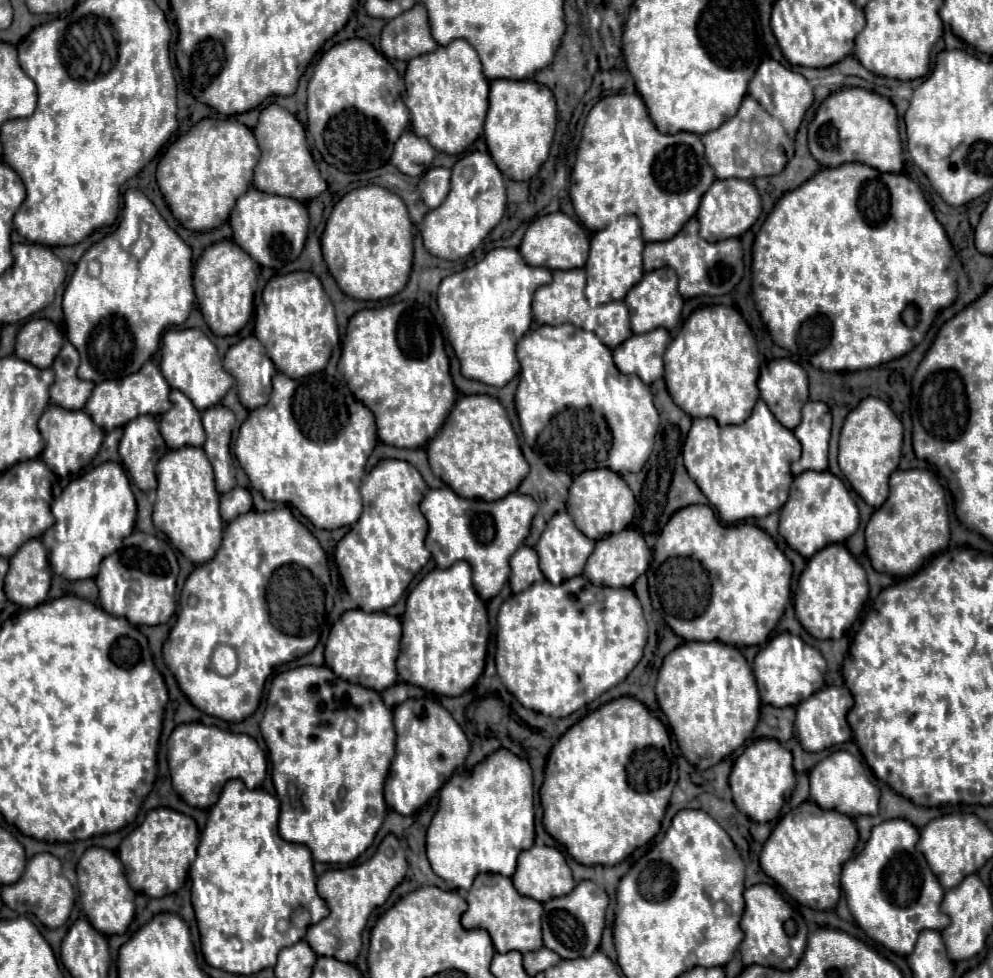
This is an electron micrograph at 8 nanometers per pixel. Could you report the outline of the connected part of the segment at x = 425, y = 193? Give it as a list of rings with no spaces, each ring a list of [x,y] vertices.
[[[445,167],[430,168],[430,172],[426,172],[426,176],[420,178],[418,190],[430,210],[440,206],[440,202],[446,198],[448,184],[450,184],[450,170]]]

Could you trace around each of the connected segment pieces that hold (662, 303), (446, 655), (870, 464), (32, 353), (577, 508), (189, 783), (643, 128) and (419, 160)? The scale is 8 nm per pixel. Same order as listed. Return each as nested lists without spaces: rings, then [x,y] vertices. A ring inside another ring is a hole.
[[[658,268],[658,270],[646,272],[644,278],[626,294],[624,302],[630,312],[630,326],[632,326],[634,334],[650,332],[660,326],[666,330],[674,330],[680,322],[682,304],[684,304],[680,292],[678,292],[678,276],[672,268]]]
[[[460,560],[446,570],[428,572],[408,594],[402,620],[398,674],[404,682],[442,696],[460,696],[474,686],[484,670],[488,616],[486,604],[472,586],[470,564]]]
[[[874,396],[862,400],[844,420],[840,432],[838,464],[850,486],[862,500],[874,508],[880,508],[888,496],[888,476],[898,468],[902,450],[902,422],[892,408]]]
[[[48,318],[28,320],[16,336],[16,356],[36,368],[50,368],[60,352],[64,336]]]
[[[596,468],[590,472],[582,472],[574,478],[566,502],[566,510],[572,516],[576,528],[584,532],[592,540],[600,540],[614,532],[624,530],[634,516],[634,494],[628,484],[608,468]]]
[[[190,722],[190,724],[180,724],[174,728],[174,732],[168,738],[168,766],[170,766],[170,776],[172,776],[172,786],[174,790],[184,798],[194,808],[210,808],[218,802],[220,790],[226,780],[238,778],[246,784],[246,788],[260,788],[262,780],[266,778],[266,756],[262,748],[256,744],[256,740],[248,734],[234,734],[234,732],[224,732],[218,726],[206,726],[202,722]]]
[[[614,94],[602,98],[586,118],[576,164],[570,174],[570,198],[580,222],[588,230],[602,230],[608,222],[634,214],[640,220],[644,240],[658,242],[670,240],[696,214],[702,194],[714,180],[714,170],[708,166],[702,140],[696,134],[662,134],[650,120],[638,94]]]
[[[404,132],[398,138],[398,144],[394,148],[390,162],[408,176],[420,176],[430,168],[434,156],[436,156],[436,150],[428,140],[414,136],[414,132]]]

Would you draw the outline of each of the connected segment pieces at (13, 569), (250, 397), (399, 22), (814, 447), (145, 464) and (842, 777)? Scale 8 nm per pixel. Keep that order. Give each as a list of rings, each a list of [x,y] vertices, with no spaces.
[[[38,538],[28,540],[10,558],[10,570],[6,574],[6,596],[8,596],[8,600],[12,600],[14,604],[18,604],[22,608],[34,608],[48,600],[50,580],[52,580],[52,570],[48,564],[48,552],[46,552],[44,544]]]
[[[248,336],[228,348],[224,368],[234,376],[244,408],[254,410],[268,402],[276,368],[266,356],[264,346],[254,336]]]
[[[416,4],[414,8],[402,12],[402,16],[390,20],[382,30],[380,48],[386,58],[396,60],[410,60],[436,50],[438,44],[432,38],[426,8]]]
[[[806,402],[802,408],[802,422],[794,428],[796,438],[802,444],[802,456],[792,464],[792,474],[798,476],[806,470],[822,472],[828,468],[828,440],[830,440],[832,416],[822,402]]]
[[[138,416],[130,420],[118,448],[134,484],[146,492],[156,488],[156,464],[166,450],[166,442],[158,432],[154,416]]]
[[[838,750],[810,770],[810,798],[820,808],[836,810],[850,818],[856,818],[862,814],[878,814],[880,790],[867,774],[867,769],[859,757],[846,750]]]

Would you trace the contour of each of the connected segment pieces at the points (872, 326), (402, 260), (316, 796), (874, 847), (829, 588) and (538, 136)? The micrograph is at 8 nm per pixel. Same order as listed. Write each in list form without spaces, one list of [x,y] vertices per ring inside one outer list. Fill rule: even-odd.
[[[850,162],[836,168],[822,168],[818,170],[810,180],[806,180],[802,186],[786,192],[774,206],[774,210],[768,214],[766,222],[762,224],[754,248],[752,248],[752,292],[756,298],[756,308],[766,322],[772,340],[790,350],[792,354],[798,354],[800,358],[808,360],[812,366],[820,370],[830,372],[856,372],[864,368],[874,368],[878,364],[896,360],[904,354],[908,354],[914,346],[918,346],[924,340],[924,334],[928,332],[934,316],[938,310],[950,306],[958,292],[956,292],[956,280],[948,276],[950,262],[952,262],[952,244],[942,228],[942,224],[936,220],[930,204],[926,202],[922,190],[916,182],[912,182],[908,176],[900,172],[878,172],[872,166]]]
[[[362,186],[348,192],[332,210],[324,234],[322,252],[340,290],[356,300],[384,300],[398,294],[412,268],[412,230],[406,204],[382,186]]]
[[[298,666],[288,672],[280,672],[270,682],[260,730],[268,746],[272,780],[280,800],[280,836],[288,842],[306,844],[316,862],[354,862],[372,844],[388,810],[382,788],[394,758],[392,710],[382,702],[378,692],[344,682],[326,666]],[[348,718],[356,724],[352,736],[342,734],[342,726]]]
[[[892,818],[872,828],[862,852],[842,868],[842,890],[858,926],[884,948],[908,956],[922,930],[942,930],[950,918],[940,912],[944,888],[916,850],[918,828],[906,818]]]
[[[828,544],[822,552],[816,552],[804,572],[798,578],[798,590],[794,594],[796,618],[814,638],[828,640],[840,638],[856,620],[868,598],[868,580],[864,568],[848,552],[844,544]]]
[[[492,80],[490,106],[484,124],[484,136],[492,160],[500,172],[512,180],[532,178],[548,158],[556,130],[556,100],[552,92],[534,80]]]

